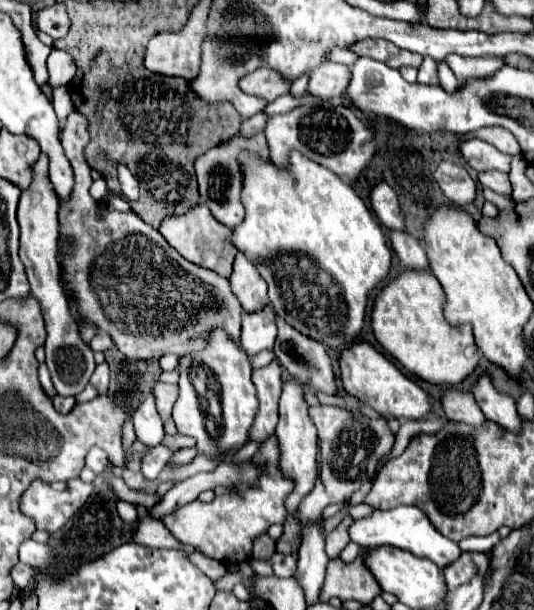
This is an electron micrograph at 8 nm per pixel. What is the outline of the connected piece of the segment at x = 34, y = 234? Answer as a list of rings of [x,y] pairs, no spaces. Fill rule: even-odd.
[[[41,154],[39,160],[33,164],[35,180],[25,192],[21,192],[21,198],[19,198],[19,206],[17,206],[17,222],[21,228],[19,256],[23,260],[27,280],[31,284],[31,294],[39,300],[43,310],[45,330],[47,330],[45,352],[47,352],[47,366],[51,372],[51,380],[61,396],[77,396],[89,384],[89,378],[97,364],[93,360],[93,350],[87,344],[83,344],[83,338],[79,336],[79,328],[75,328],[75,320],[71,320],[69,300],[61,288],[61,280],[59,280],[61,270],[57,262],[59,202],[55,198],[55,192],[51,192],[53,184],[47,176],[47,168],[49,168],[49,158],[47,154]]]

